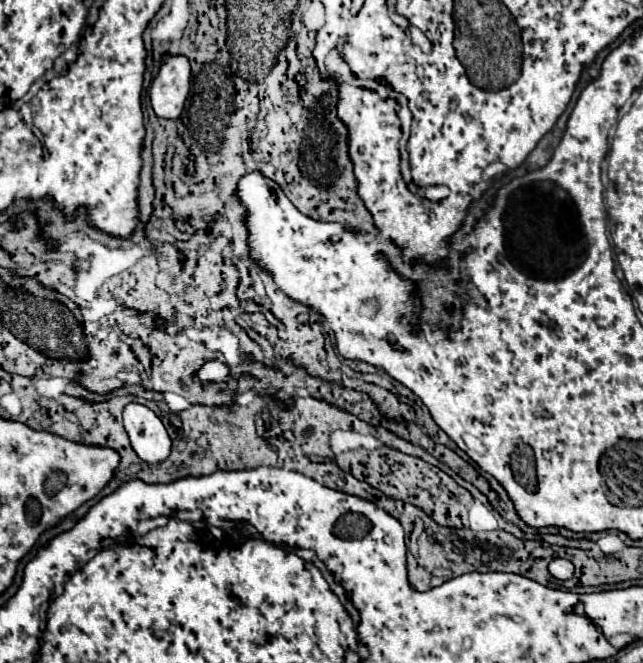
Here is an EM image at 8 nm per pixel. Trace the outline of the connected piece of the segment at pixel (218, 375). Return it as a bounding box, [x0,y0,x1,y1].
[198,360,228,384]

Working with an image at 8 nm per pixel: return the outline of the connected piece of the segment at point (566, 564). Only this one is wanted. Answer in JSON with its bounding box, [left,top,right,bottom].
[548,558,574,580]

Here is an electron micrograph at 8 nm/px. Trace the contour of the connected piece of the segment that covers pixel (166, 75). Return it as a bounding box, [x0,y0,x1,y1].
[150,54,190,118]

